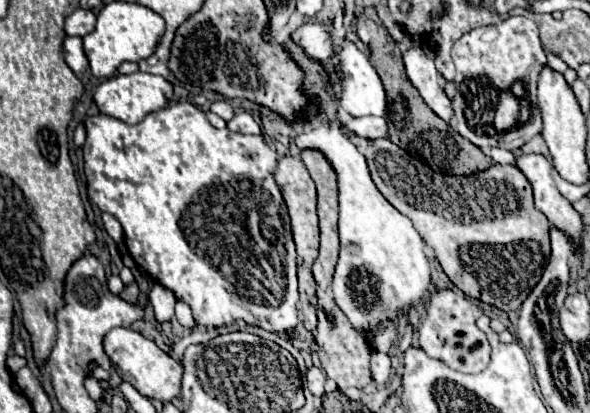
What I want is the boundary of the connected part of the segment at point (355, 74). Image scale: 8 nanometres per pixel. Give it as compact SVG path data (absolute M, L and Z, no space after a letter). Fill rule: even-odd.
M345 42L339 52L339 66L345 76L339 104L351 116L385 116L385 88L369 58L355 44Z

